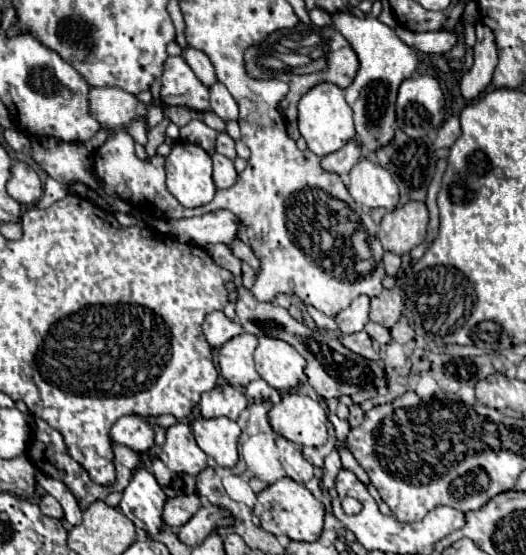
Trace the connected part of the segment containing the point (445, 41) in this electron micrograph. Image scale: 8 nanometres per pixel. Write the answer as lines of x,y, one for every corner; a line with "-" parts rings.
401,26
395,28
395,32
399,34
399,38
409,44
411,48
417,48
421,52
427,52
427,54
441,54
441,52
449,52
457,40
459,40
459,32
455,30
441,30
441,32
423,32
423,34
417,34
417,32
409,32

